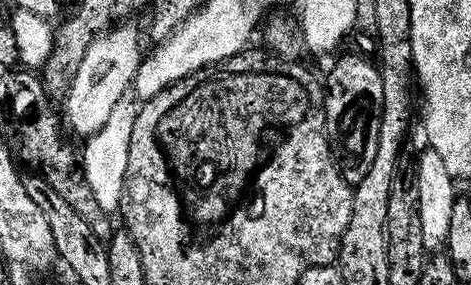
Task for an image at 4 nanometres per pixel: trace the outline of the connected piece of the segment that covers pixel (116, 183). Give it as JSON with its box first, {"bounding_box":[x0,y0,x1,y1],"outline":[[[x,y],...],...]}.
{"bounding_box":[80,93,139,214],"outline":[[[133,93],[122,94],[104,124],[96,133],[85,139],[84,152],[81,151],[80,154],[80,166],[86,183],[92,190],[93,198],[100,205],[101,210],[109,214],[115,213],[119,206],[124,176],[127,174],[128,168],[128,146],[131,144],[132,129],[136,124],[139,109]]]}

